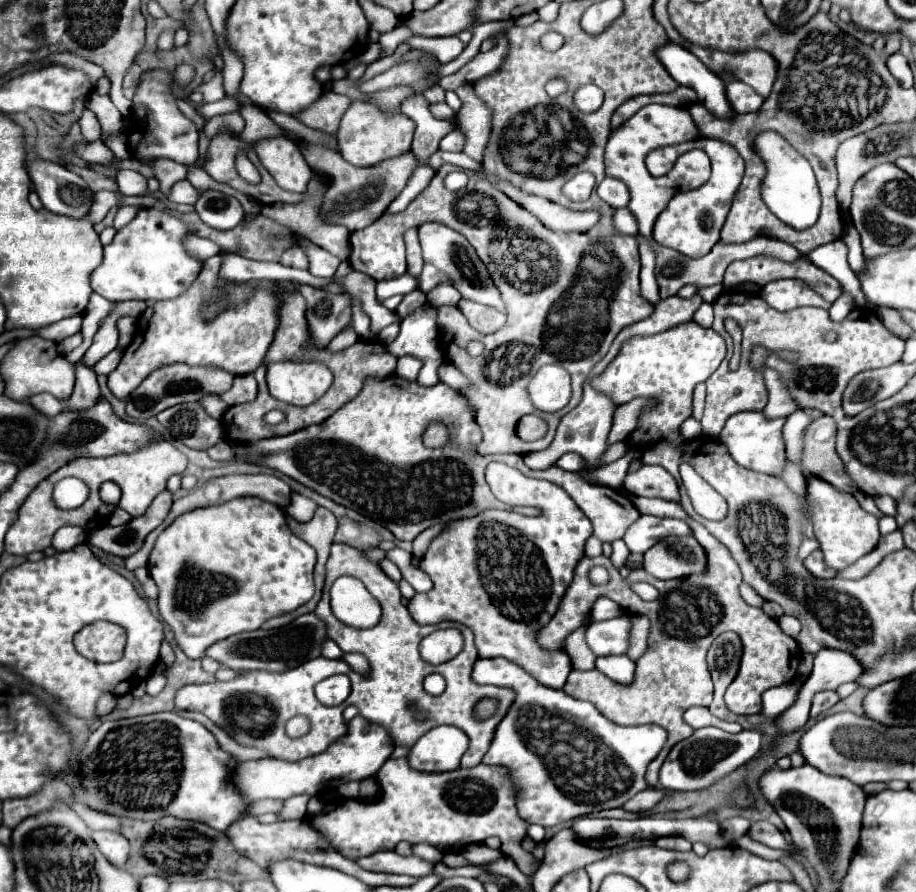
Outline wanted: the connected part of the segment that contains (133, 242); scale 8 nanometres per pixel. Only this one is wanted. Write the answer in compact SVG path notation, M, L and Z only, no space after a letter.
M140 208L134 220L116 232L112 244L104 246L102 266L96 268L92 276L94 292L112 302L124 302L124 300L156 300L158 302L158 300L178 298L190 288L190 284L198 278L204 266L202 260L196 260L186 252L184 238L188 234L192 234L192 230L170 212L156 210L156 208Z

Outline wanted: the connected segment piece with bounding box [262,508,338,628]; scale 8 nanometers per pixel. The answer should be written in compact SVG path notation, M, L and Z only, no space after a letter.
M318 508L316 510L316 516L308 522L308 524L300 524L296 526L296 534L306 540L314 550L316 550L316 556L318 556L318 562L316 562L316 568L314 568L314 580L316 580L316 594L310 602L306 602L302 608L286 614L286 616L280 616L280 618L270 618L268 622L264 622L262 628L280 628L280 626L286 626L290 624L290 620L294 620L296 616L304 614L304 612L312 612L320 600L320 594L322 594L322 586L324 586L324 564L328 560L328 554L330 554L330 544L334 542L334 535L336 534L338 526L338 520L336 516L326 510L326 508Z

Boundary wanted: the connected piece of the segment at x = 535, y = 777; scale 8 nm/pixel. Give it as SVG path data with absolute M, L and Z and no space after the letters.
M478 658L472 670L472 678L478 684L494 684L500 688L514 690L516 698L509 711L495 730L494 740L484 754L484 764L508 766L514 782L518 786L518 812L530 824L540 824L544 828L570 822L578 816L600 812L604 808L618 808L648 788L644 774L646 766L662 750L666 742L666 730L654 724L624 728L606 720L590 702L580 702L570 698L564 690L554 690L540 684L518 664L506 658Z

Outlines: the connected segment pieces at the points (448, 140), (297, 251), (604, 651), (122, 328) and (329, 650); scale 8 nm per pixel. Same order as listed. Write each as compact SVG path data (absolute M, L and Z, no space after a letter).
M455 129L441 140L439 149L444 151L459 152L462 151L465 141L466 139L461 129Z
M290 246L284 250L280 264L284 266L292 266L292 268L300 268L300 270L308 270L308 258L302 252L300 246Z
M622 614L612 620L590 624L586 630L586 640L596 656L626 654L630 644L630 628L630 616Z
M124 316L116 322L118 326L118 334L120 334L120 344L118 348L126 350L130 346L130 342L134 340L134 334L136 334L136 318L130 318L130 316Z
M326 640L326 644L322 644L322 656L326 656L326 658L334 658L334 660L340 660L340 658L344 656L344 652L338 648L336 642Z

